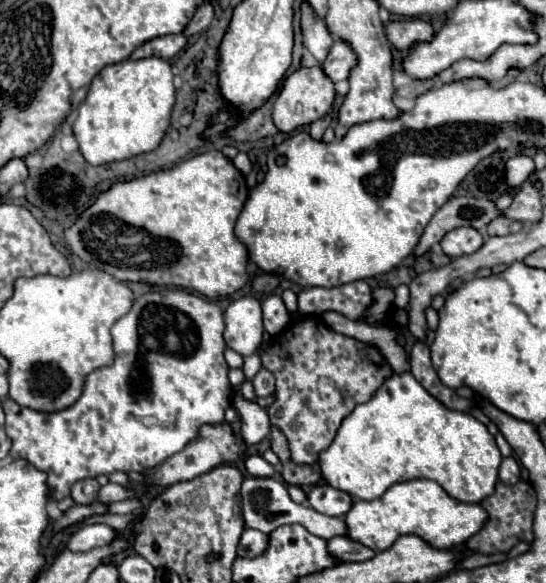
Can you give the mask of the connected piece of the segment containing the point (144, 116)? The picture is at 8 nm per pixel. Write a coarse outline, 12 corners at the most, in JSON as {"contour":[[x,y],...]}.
{"contour":[[162,58],[104,66],[74,136],[92,166],[152,152],[176,88]]}

